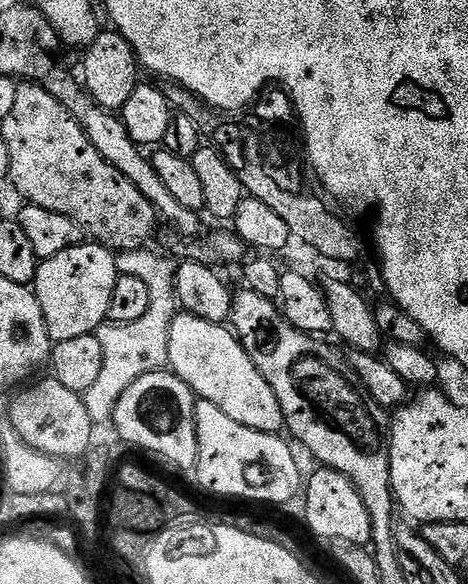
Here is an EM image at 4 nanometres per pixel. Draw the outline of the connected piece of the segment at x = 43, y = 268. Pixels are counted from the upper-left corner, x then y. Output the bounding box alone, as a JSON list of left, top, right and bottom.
[31,244,119,343]

